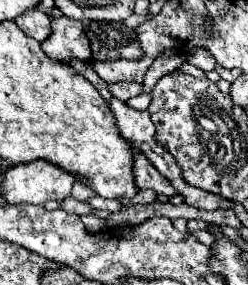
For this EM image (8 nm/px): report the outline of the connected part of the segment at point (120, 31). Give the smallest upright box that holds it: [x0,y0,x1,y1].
[86,22,144,60]

